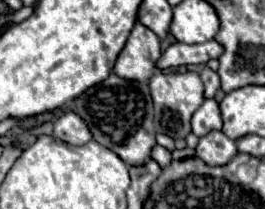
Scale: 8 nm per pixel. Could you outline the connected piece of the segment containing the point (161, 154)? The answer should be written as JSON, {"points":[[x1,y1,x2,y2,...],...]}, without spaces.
{"points":[[154,147,154,151,152,151,152,159,160,165,160,167,168,167,170,163,172,163,172,153,168,151,168,149,164,149,164,147]]}

